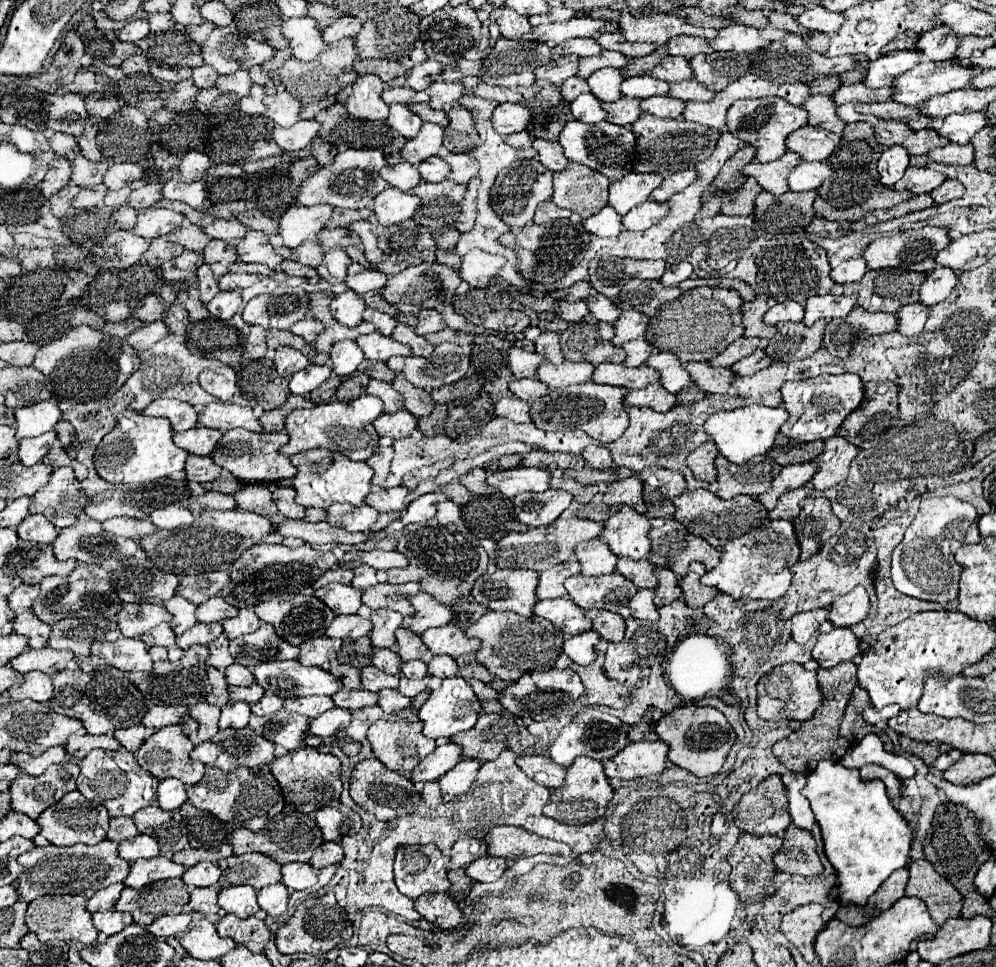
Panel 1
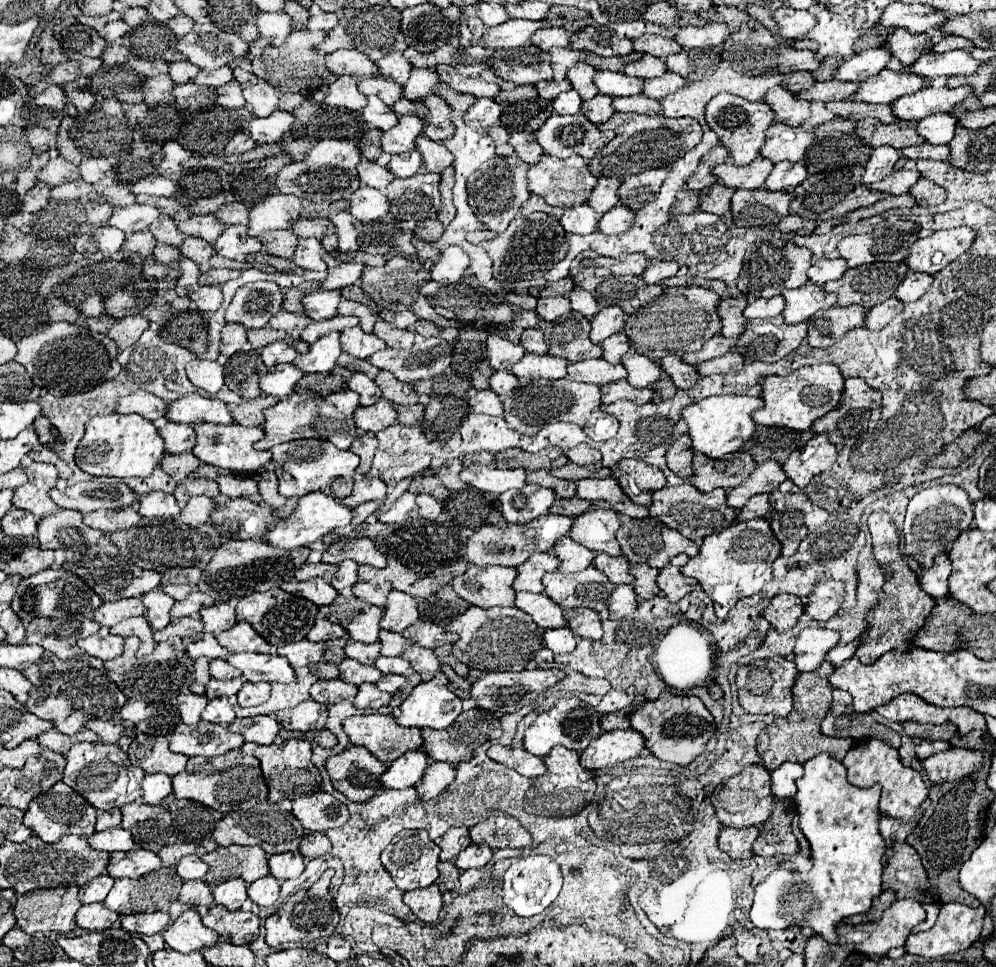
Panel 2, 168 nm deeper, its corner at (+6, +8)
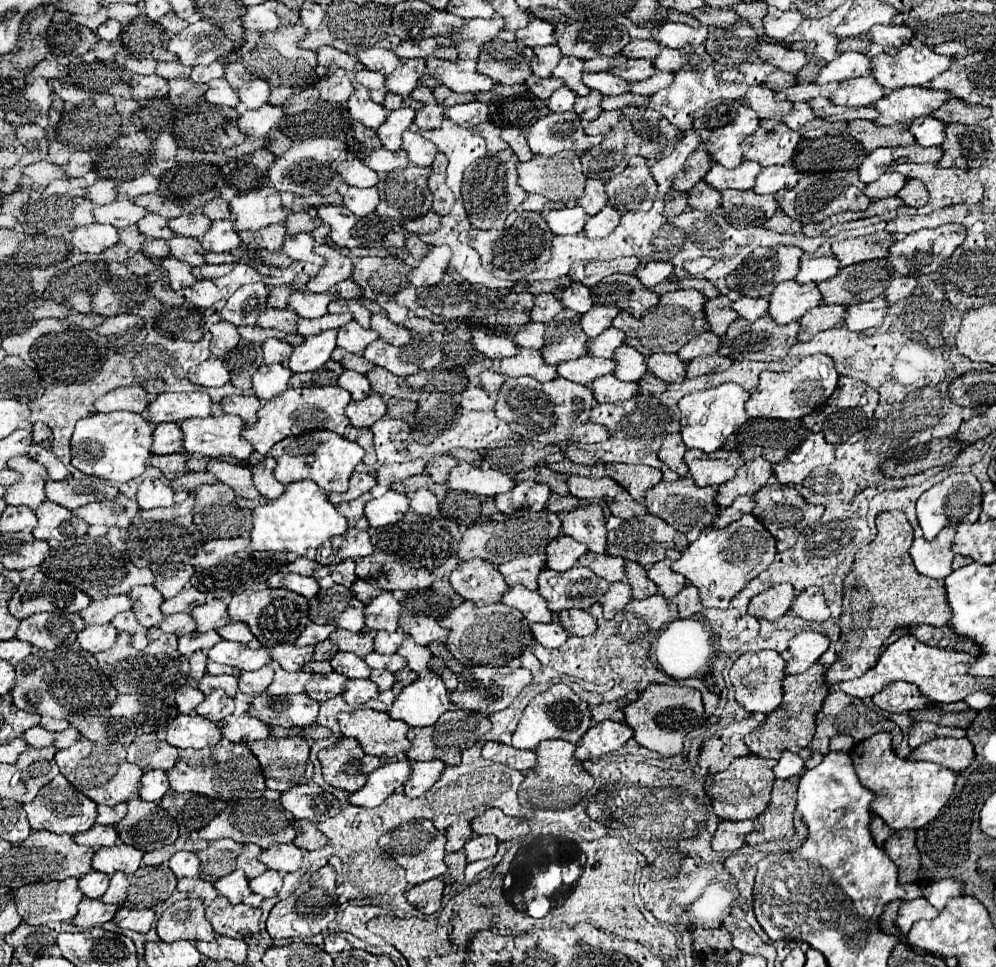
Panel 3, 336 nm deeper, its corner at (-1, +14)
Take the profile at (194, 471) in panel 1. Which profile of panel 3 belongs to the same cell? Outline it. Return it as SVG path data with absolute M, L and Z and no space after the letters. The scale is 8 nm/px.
M185 452L183 454L167 454L167 456L151 456L151 464L155 468L159 468L167 480L173 480L179 474L187 472L187 468L185 468L187 456L189 454L185 454Z

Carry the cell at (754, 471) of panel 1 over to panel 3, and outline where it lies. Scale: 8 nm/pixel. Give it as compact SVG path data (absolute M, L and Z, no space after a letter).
M687 450L683 456L689 466L689 474L697 486L721 486L731 480L739 466L743 466L743 458L737 450L717 450L711 454L699 450Z

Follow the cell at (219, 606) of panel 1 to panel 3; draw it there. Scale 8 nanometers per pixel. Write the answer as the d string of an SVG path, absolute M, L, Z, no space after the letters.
M185 586L177 596L165 600L161 604L161 612L163 614L177 614L177 612L191 612L195 606L203 604L205 602L205 596L195 590L193 586Z

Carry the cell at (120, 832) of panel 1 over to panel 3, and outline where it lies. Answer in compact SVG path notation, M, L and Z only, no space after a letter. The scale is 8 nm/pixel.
M121 802L113 808L107 808L107 806L97 806L97 824L109 824L109 826L115 826L123 814L127 812L127 804Z

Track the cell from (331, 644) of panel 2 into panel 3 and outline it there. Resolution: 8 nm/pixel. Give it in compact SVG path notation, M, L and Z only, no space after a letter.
M323 640L315 646L315 660L329 660L335 652L337 652L337 648L329 640Z

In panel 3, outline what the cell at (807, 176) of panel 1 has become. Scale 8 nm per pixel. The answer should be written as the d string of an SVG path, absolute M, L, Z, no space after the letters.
M791 164L763 168L759 172L757 180L755 180L753 192L757 192L757 194L775 194L779 190L791 190L791 186L795 186L797 180L799 180L799 174Z

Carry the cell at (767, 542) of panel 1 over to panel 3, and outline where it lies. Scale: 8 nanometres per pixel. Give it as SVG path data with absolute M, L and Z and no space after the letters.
M747 514L721 530L703 530L701 536L681 554L681 558L671 564L671 570L683 574L699 590L699 600L703 606L727 608L731 598L749 580L767 570L775 554L775 538L771 538L767 528L763 528L763 524L753 518L753 514Z

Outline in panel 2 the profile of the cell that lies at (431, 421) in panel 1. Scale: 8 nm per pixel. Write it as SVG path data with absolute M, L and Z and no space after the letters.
M424 404L396 406L396 412L398 412L400 424L406 424L406 426L418 426L424 420Z

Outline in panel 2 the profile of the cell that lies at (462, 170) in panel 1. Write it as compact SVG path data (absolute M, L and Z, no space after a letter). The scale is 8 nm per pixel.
M422 136L422 138L418 140L416 150L422 154L422 158L424 158L424 168L426 168L428 172L438 172L438 174L440 174L444 168L448 168L448 166L454 162L452 152L450 152L444 144L434 142L434 140L426 138L426 136Z

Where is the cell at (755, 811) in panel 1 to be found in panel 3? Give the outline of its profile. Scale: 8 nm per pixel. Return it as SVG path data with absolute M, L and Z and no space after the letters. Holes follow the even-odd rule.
M747 754L747 756L735 758L727 770L707 778L705 792L711 798L713 812L723 820L755 820L759 814L763 814L771 796L773 780L775 780L775 774L773 774L775 764L777 764L775 760L765 760L765 758ZM733 796L735 796L735 806L725 806L725 802L729 802L725 798L733 798Z

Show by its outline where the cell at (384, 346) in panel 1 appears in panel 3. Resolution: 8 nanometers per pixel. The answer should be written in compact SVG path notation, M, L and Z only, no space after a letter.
M355 320L347 322L337 330L337 346L351 352L351 354L361 354L363 348L367 348L373 340L379 336L371 328L359 326Z

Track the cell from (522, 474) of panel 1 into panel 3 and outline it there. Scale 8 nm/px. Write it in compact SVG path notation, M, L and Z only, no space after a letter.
M459 462L447 476L449 490L467 492L477 496L497 496L501 492L511 490L515 482L507 474L499 474L499 470L483 470L471 466L467 462Z

